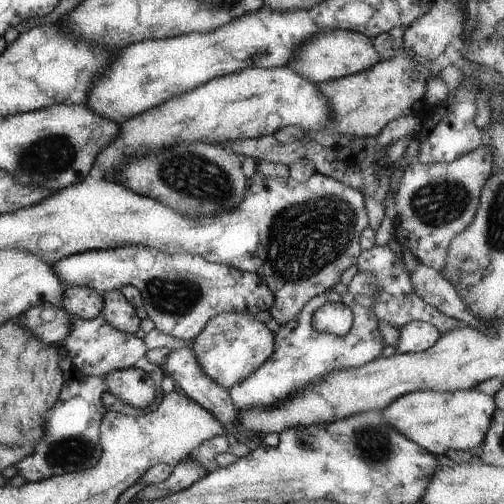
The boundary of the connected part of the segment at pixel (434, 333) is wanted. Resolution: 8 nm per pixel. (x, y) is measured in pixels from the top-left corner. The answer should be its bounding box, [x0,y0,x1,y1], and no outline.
[395,321,442,353]

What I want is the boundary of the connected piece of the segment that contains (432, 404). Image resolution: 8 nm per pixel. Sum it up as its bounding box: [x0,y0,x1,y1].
[381,388,495,456]

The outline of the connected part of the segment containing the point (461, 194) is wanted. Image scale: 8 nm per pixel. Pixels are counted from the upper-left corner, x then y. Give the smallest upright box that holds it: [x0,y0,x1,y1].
[393,147,496,271]

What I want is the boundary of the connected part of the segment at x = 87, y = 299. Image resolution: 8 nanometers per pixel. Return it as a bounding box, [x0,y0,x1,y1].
[62,287,103,321]

